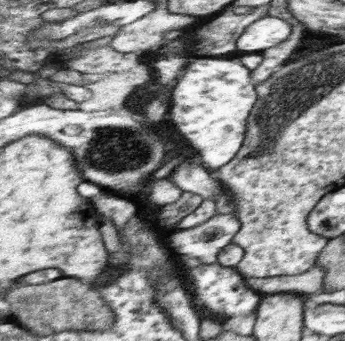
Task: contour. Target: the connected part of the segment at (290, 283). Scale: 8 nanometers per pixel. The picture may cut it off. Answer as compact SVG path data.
M318 265L312 266L300 275L284 275L278 277L249 277L250 289L256 289L263 294L272 293L321 293L324 286L324 269Z

